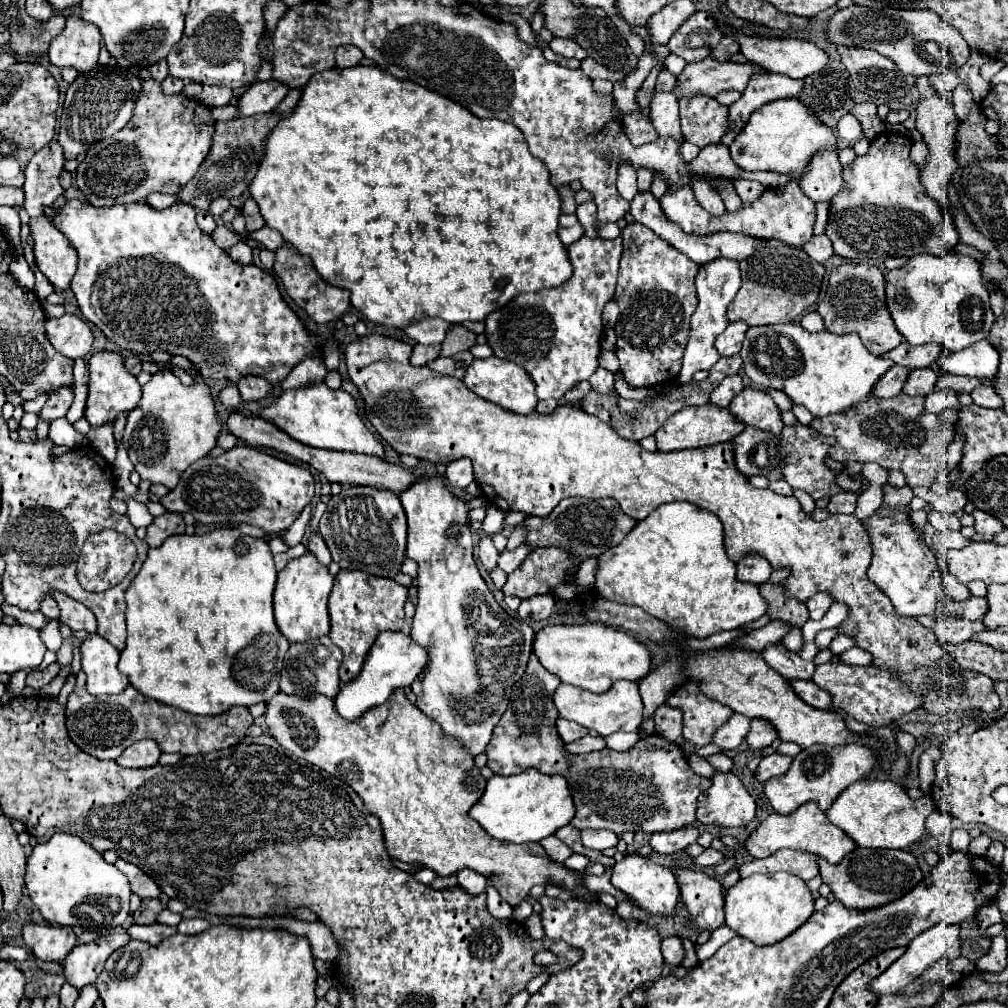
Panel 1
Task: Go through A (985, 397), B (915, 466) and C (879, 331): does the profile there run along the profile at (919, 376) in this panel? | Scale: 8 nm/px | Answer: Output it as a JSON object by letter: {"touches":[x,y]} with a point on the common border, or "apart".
{"A":"apart","B":{"touches":[912,396]},"C":"apart"}

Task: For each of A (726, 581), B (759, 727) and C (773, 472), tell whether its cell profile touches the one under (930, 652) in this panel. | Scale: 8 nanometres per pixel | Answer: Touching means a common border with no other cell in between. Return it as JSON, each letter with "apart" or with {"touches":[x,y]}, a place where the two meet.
{"A":{"touches":[701,508]},"B":"apart","C":{"touches":[734,464]}}

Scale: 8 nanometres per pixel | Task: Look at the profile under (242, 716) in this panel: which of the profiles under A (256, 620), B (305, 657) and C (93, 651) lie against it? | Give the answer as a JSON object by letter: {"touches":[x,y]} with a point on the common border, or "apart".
{"A":{"touches":[180,708]},"B":"apart","C":{"touches":[102,694]}}

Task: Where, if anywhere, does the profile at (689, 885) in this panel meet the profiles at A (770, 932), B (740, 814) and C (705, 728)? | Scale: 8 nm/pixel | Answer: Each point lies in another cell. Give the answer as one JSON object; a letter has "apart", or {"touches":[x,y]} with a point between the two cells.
{"A":{"touches":[723,906]},"B":"apart","C":"apart"}

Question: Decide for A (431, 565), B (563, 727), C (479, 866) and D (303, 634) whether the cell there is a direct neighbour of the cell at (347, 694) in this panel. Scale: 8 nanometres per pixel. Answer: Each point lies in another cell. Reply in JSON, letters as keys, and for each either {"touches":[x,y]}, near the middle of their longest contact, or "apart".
{"A":{"touches":[427,656]},"B":"apart","C":{"touches":[366,710]},"D":"apart"}

